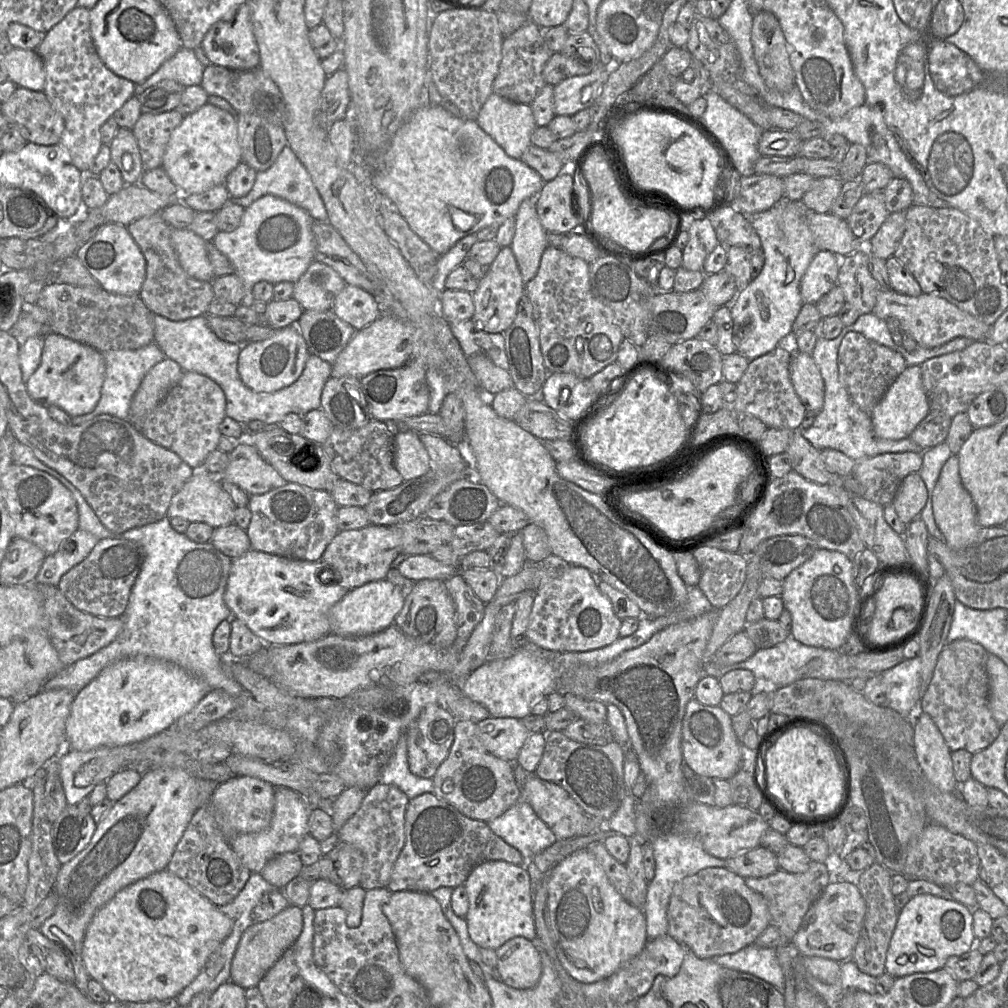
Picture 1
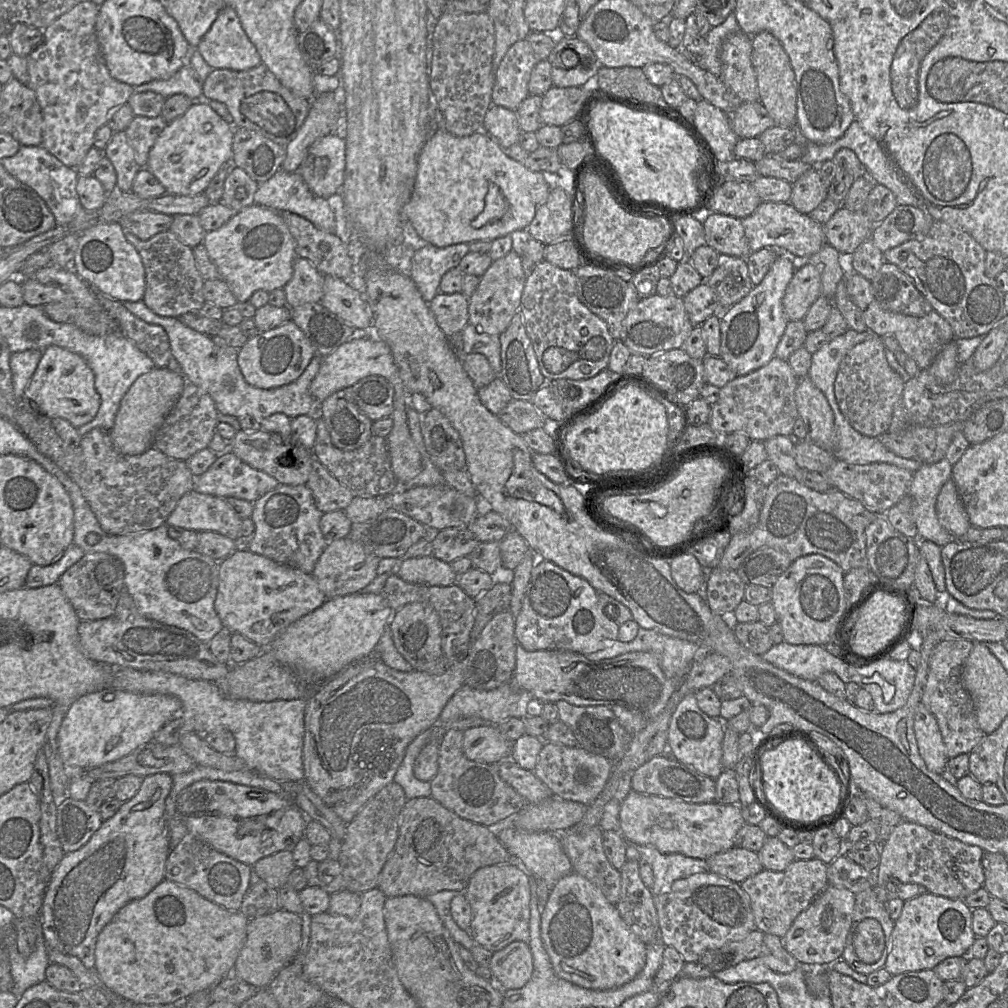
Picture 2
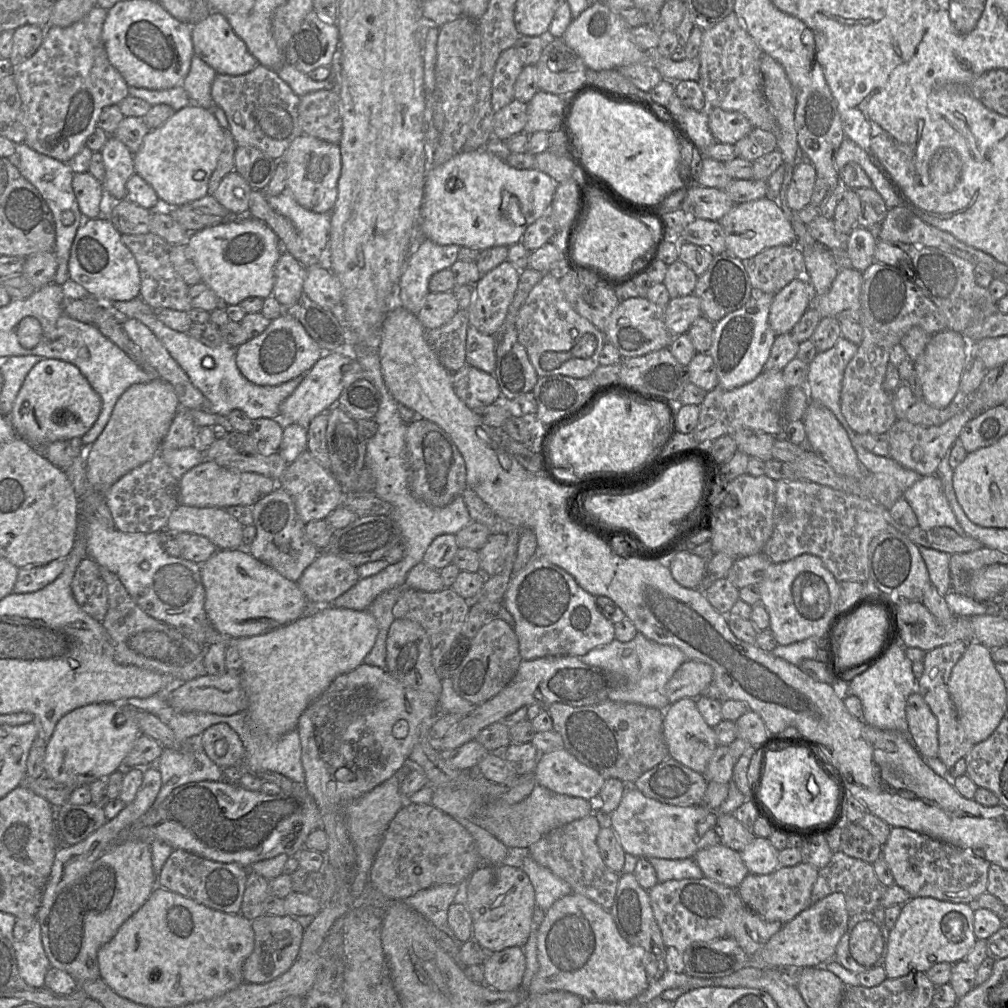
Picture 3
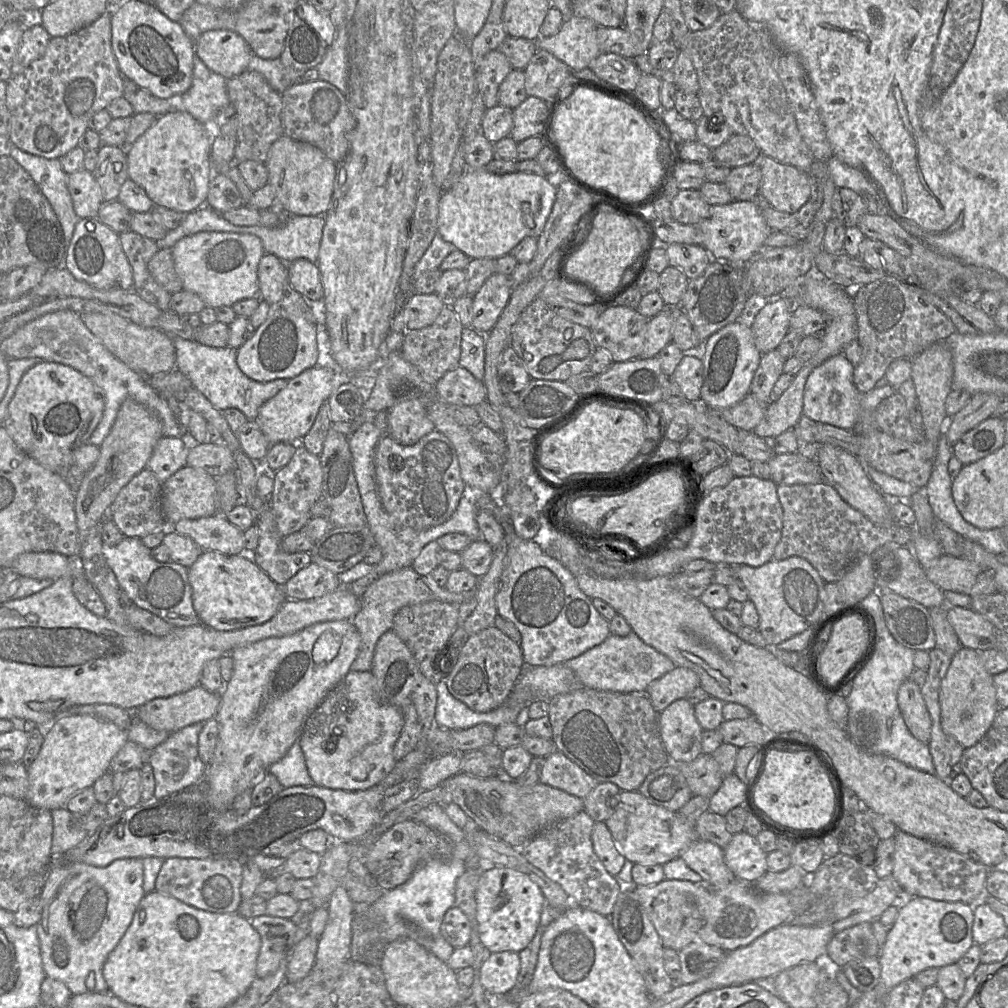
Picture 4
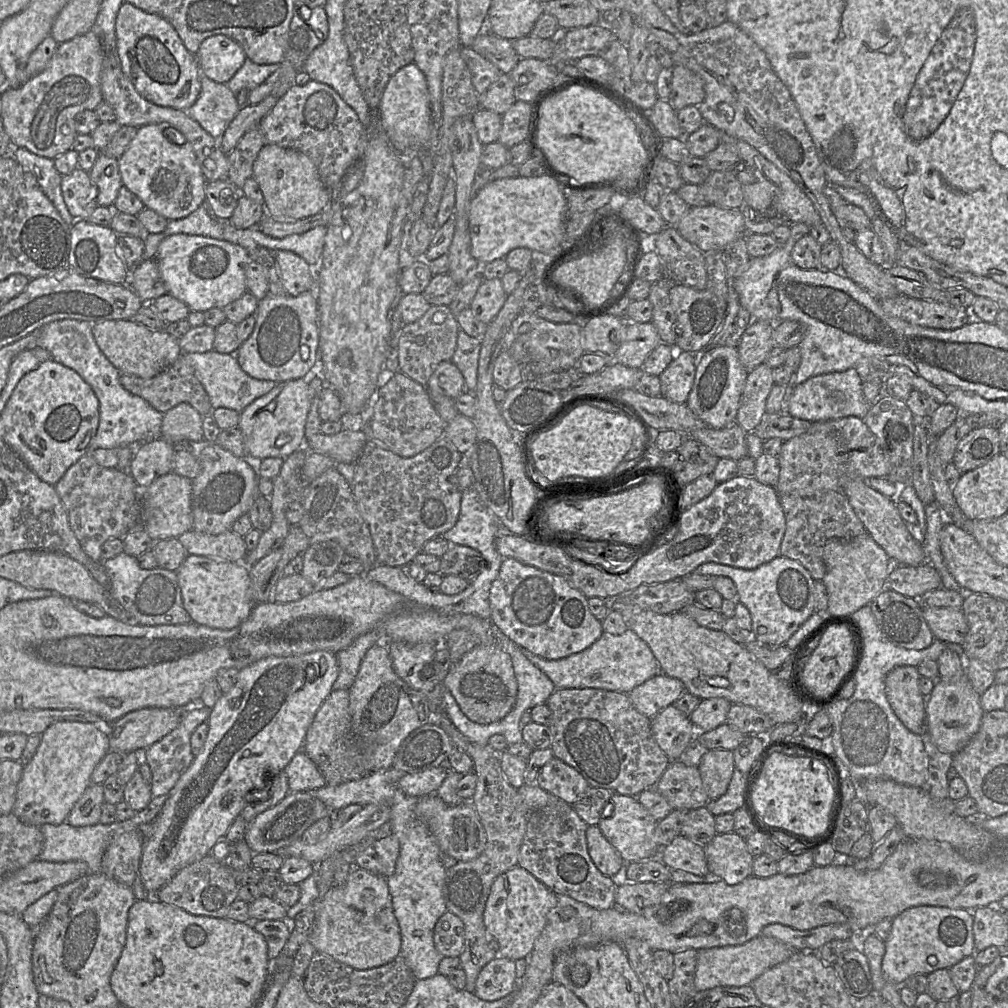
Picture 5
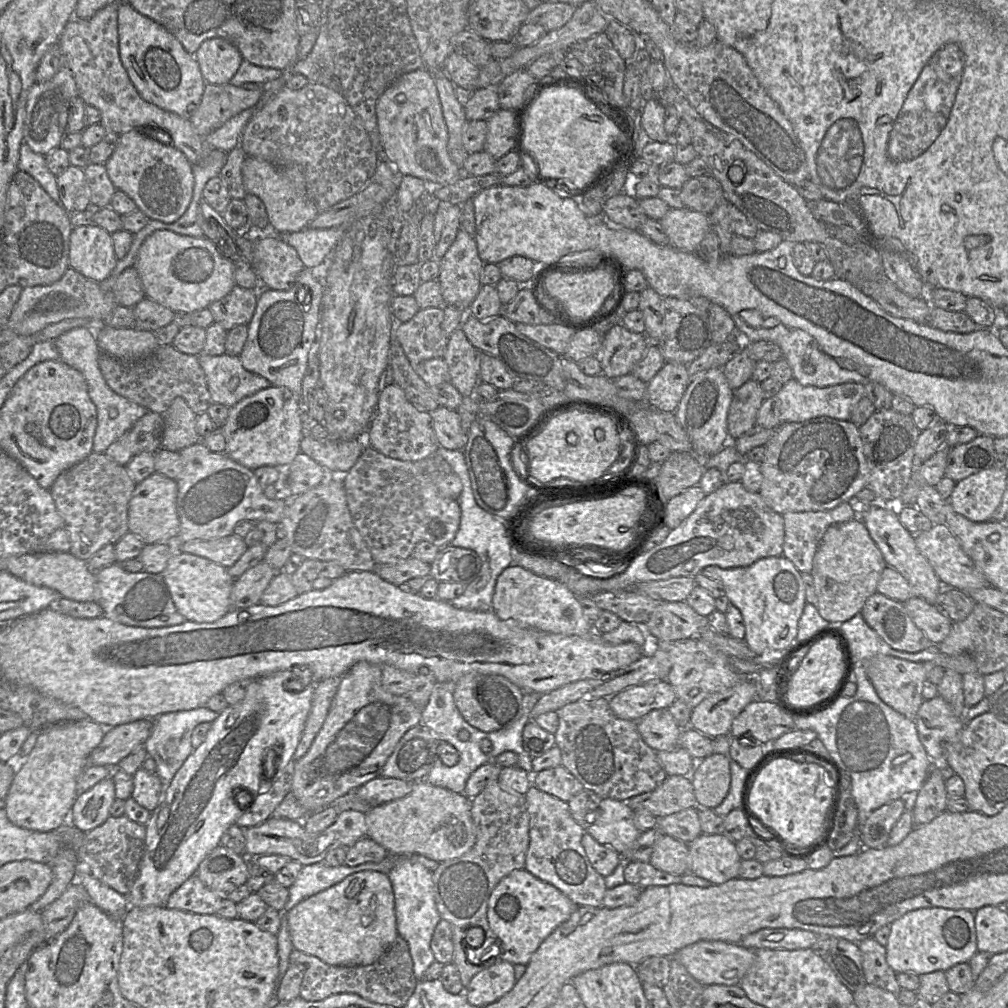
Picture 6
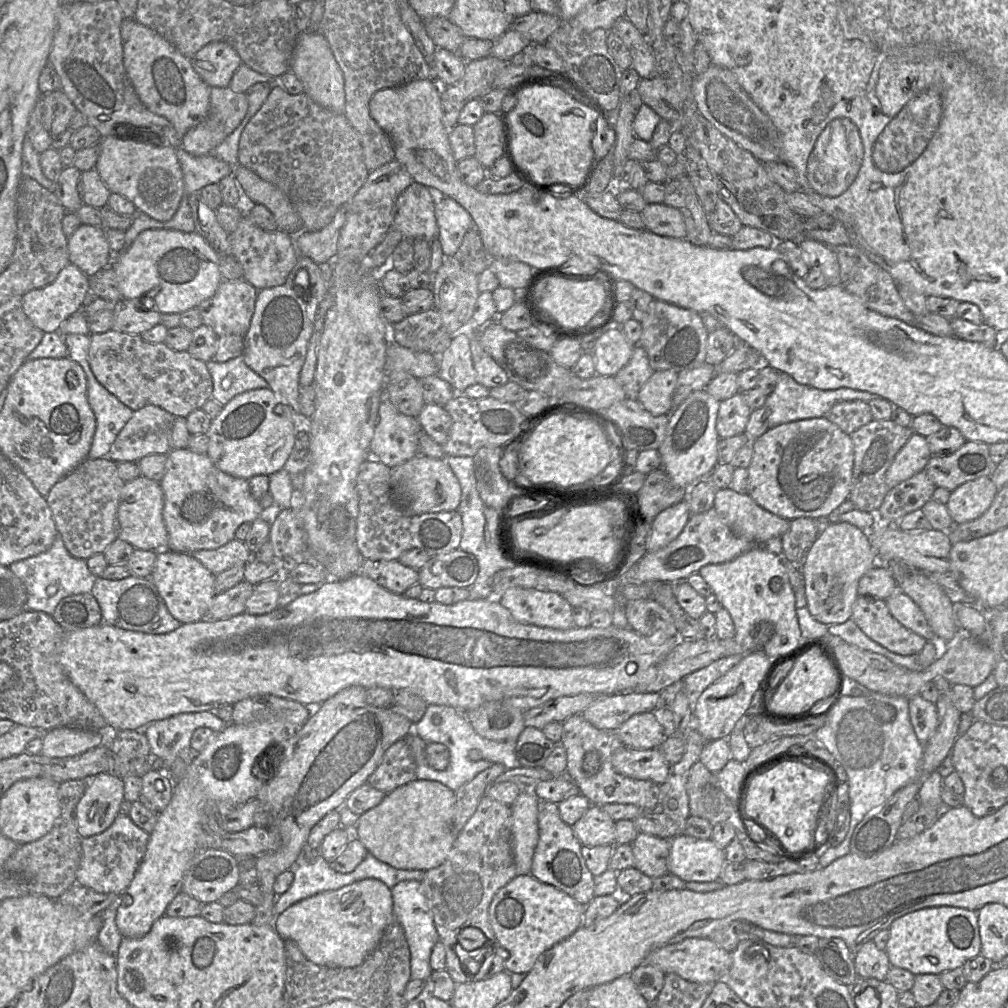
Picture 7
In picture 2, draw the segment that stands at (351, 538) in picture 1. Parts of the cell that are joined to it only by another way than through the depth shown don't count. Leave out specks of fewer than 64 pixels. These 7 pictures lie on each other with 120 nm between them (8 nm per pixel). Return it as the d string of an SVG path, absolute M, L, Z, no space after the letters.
M345 537L327 544L314 566L312 575L327 599L346 596L362 591L378 576L377 567L380 560L361 543Z

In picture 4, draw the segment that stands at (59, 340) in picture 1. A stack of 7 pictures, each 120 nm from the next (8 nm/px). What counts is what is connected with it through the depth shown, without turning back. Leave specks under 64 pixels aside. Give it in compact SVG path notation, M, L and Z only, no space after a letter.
M43 360L23 374L3 426L20 449L64 477L73 465L74 450L89 443L103 411L104 398L88 377L68 365Z

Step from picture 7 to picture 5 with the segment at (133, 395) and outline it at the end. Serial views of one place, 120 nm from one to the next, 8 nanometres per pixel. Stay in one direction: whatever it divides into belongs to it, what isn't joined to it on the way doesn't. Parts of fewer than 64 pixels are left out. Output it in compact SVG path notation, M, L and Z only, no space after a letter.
M180 355L178 359L164 371L151 378L141 378L126 373L120 375L121 385L130 393L142 397L153 408L165 413L180 403L187 403L196 409L202 416L212 412L209 396L203 385L194 374L194 370L185 356Z

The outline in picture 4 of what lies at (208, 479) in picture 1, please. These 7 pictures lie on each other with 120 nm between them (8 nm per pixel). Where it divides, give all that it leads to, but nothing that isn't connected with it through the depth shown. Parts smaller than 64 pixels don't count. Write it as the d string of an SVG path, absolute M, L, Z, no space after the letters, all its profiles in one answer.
M220 514L198 519L182 519L172 527L178 534L191 538L204 551L225 555L246 555L244 532Z

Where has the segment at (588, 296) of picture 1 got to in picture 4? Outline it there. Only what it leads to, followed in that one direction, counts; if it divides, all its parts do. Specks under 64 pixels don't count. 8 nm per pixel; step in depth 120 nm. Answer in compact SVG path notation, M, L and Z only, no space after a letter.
M538 297L522 312L514 325L511 346L523 360L532 379L559 381L566 381L588 369L598 348L590 328L562 318Z

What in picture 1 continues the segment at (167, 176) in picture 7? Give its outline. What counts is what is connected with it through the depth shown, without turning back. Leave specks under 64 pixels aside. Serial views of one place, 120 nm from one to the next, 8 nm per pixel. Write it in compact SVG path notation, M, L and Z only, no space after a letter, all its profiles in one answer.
M208 103L184 116L170 136L161 166L181 195L225 185L227 176L242 162L237 122L226 110Z

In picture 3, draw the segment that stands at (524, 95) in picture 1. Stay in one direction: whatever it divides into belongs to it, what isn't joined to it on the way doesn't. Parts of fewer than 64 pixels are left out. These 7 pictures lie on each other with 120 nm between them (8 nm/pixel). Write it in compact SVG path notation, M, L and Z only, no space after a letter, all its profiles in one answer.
M514 47L500 54L492 78L491 106L494 112L514 99L514 84L524 66Z

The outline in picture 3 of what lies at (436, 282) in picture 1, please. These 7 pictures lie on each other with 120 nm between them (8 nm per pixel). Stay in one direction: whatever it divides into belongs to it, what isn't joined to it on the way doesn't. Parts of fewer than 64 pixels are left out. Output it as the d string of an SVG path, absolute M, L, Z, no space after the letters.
M424 238L412 251L399 278L396 288L398 305L417 314L428 295L431 276L450 268L457 259L460 246L455 244L439 245Z

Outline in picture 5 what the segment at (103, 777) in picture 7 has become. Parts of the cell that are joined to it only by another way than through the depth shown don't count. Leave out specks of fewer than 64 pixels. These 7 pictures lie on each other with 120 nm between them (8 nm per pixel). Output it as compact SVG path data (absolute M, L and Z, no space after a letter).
M90 784L74 804L66 821L75 827L95 825L100 822L103 803L104 795L102 784Z

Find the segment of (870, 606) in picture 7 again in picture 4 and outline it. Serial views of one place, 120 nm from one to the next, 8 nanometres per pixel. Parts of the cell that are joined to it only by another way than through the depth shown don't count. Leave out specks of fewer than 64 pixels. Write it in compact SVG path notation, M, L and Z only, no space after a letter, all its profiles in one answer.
M880 593L884 619L892 636L912 650L936 647L929 609L895 593Z

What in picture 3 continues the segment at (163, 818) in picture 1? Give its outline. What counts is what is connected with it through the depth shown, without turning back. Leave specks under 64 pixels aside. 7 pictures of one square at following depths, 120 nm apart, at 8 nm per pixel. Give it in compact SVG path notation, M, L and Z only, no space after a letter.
M144 767L143 781L133 802L126 804L115 818L106 822L82 842L71 846L62 845L57 849L36 919L40 924L41 940L50 966L67 972L78 984L100 978L98 950L116 935L123 923L145 904L158 886L158 877L152 865L151 843L120 842L118 837L122 830L151 808L161 786L161 773L157 767Z

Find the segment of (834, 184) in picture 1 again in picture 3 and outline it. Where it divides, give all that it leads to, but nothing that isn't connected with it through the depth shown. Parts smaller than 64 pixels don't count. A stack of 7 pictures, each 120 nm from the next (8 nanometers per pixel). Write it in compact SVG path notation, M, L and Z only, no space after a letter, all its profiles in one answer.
M801 159L795 164L786 193L787 205L793 213L810 205L816 178L816 169L808 160Z

